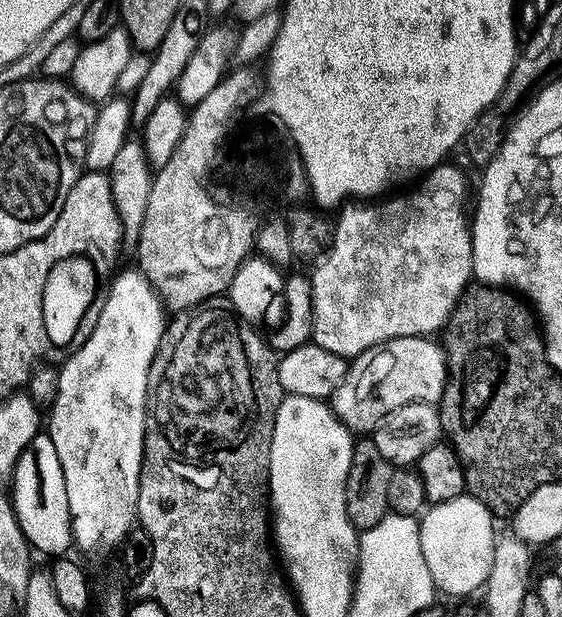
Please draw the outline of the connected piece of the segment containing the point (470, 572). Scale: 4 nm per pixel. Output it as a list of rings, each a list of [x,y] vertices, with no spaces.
[[[471,494],[432,504],[419,521],[421,551],[433,584],[449,595],[467,595],[486,584],[493,565],[494,514]]]

